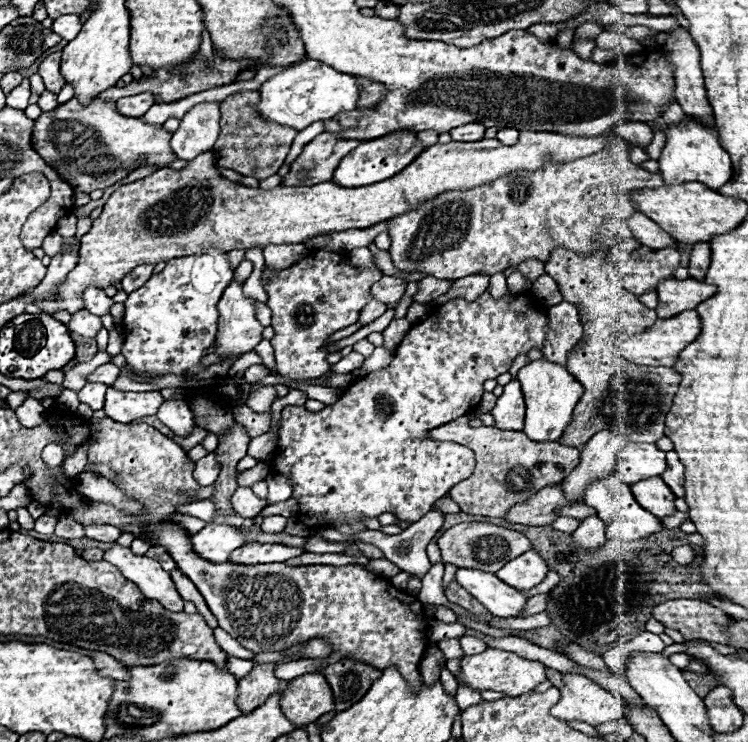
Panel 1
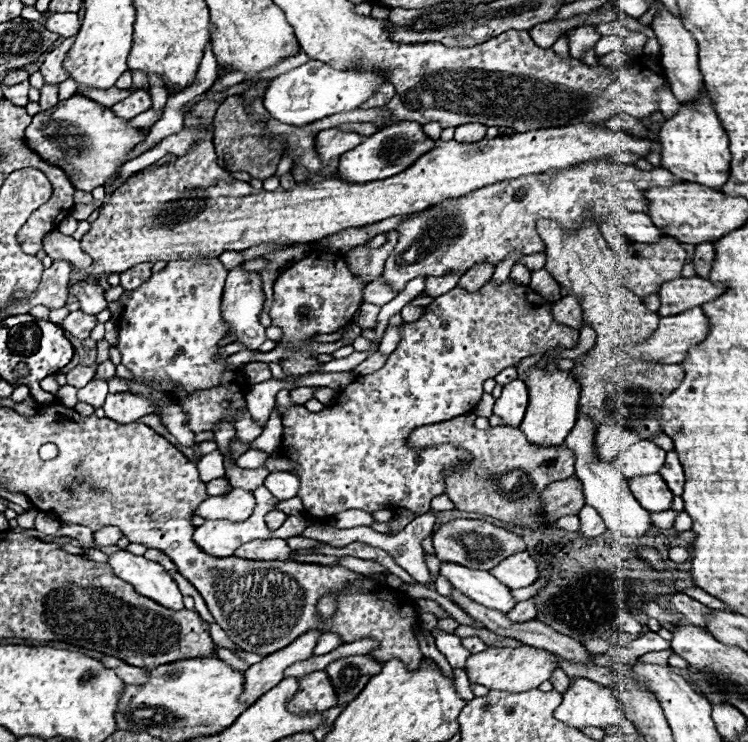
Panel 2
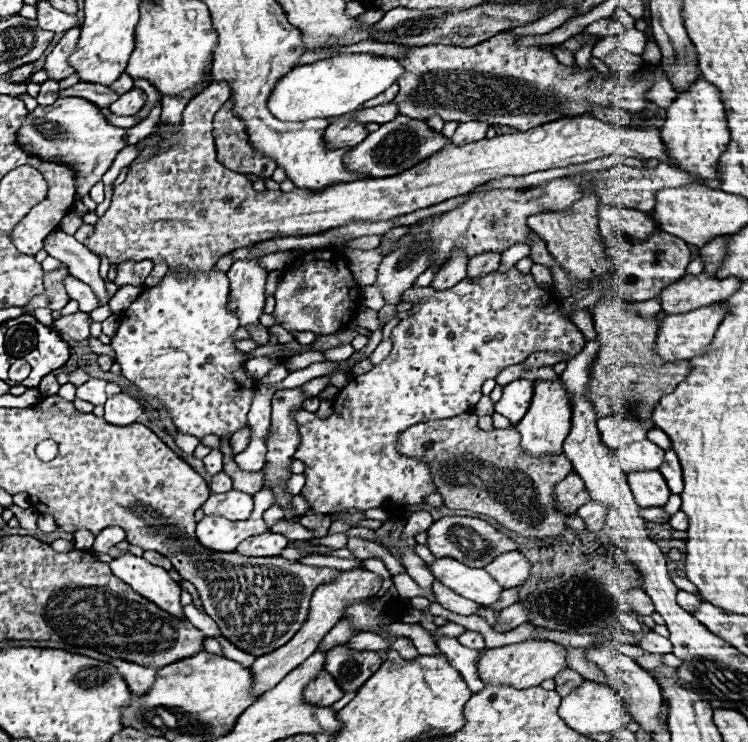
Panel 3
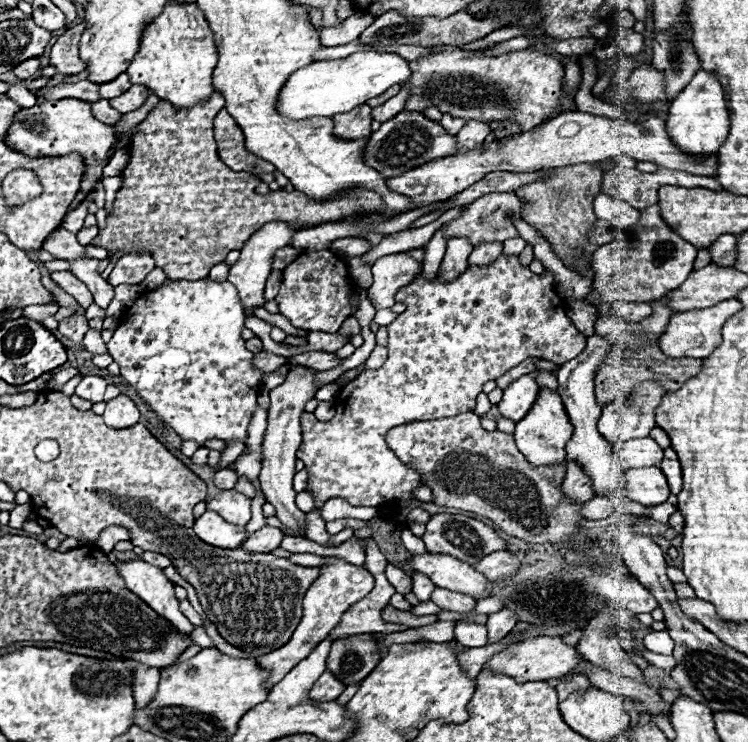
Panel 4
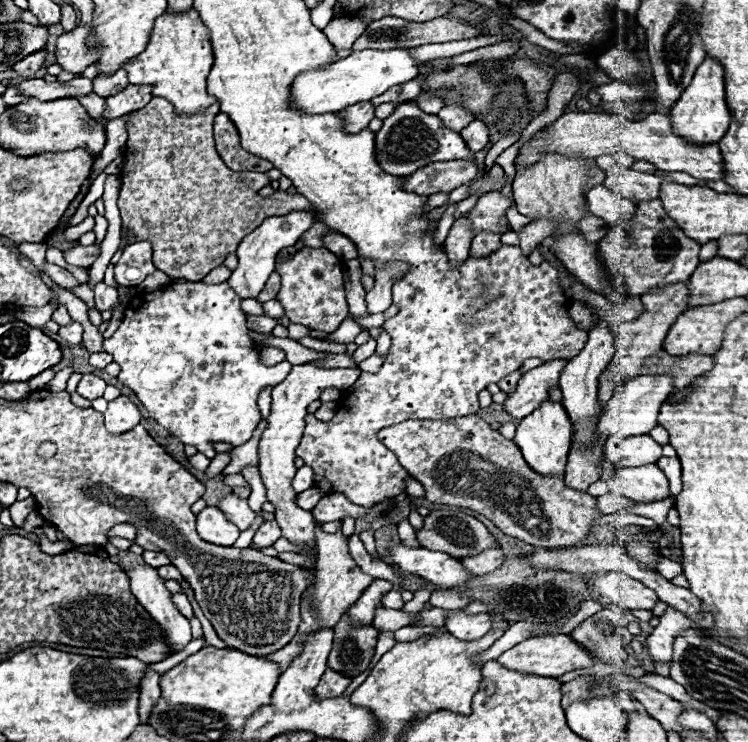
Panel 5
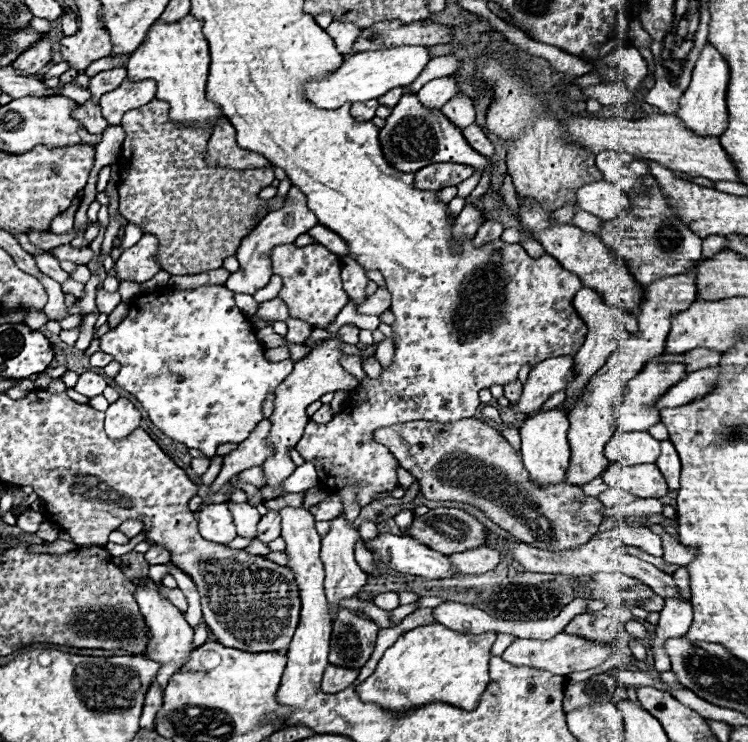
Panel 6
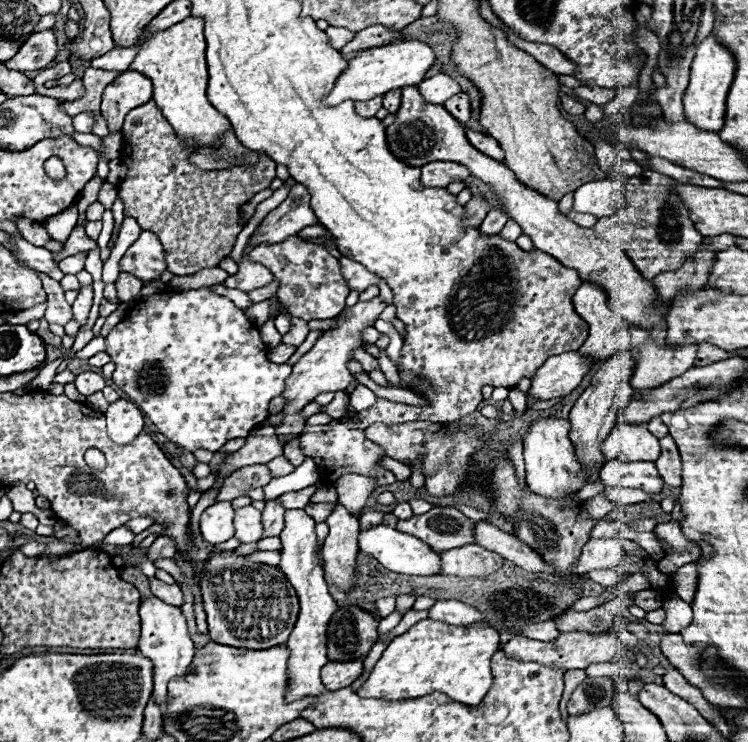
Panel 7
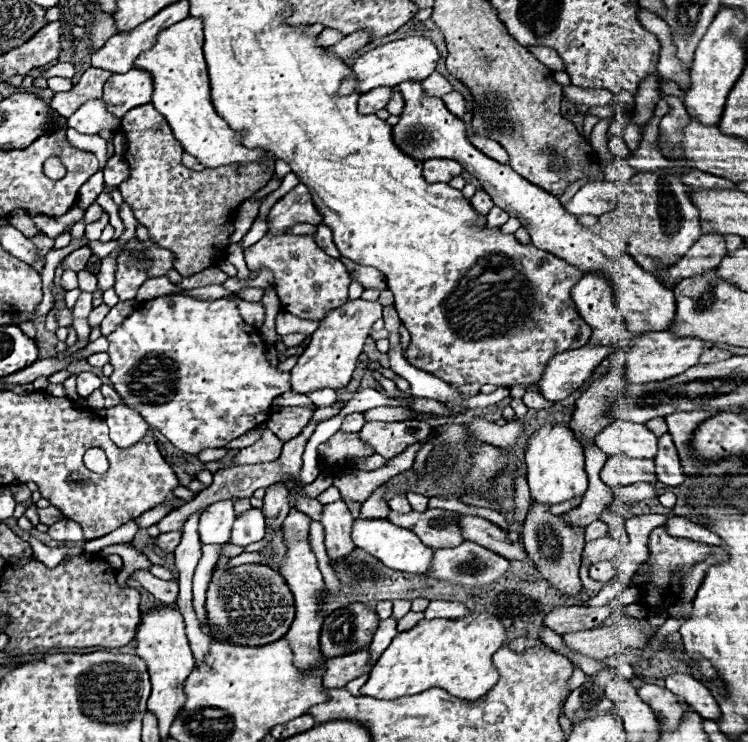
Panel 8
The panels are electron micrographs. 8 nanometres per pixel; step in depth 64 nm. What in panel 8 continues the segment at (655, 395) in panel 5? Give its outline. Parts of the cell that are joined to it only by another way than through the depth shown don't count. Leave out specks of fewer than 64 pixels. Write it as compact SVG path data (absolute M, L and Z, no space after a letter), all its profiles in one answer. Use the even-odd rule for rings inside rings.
M652 332L646 336L636 336L630 340L630 352L626 362L626 380L632 384L646 384L654 380L666 380L670 376L686 372L686 368L692 368L698 364L698 358L704 352L704 340L688 336L680 338L672 332Z

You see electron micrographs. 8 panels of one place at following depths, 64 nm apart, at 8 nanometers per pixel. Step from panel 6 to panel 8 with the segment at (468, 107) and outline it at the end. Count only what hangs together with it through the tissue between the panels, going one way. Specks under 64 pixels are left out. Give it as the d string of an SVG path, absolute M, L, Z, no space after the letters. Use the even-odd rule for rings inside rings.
M450 92L450 94L444 94L442 100L444 100L446 108L452 110L458 118L464 116L464 98L462 98L462 94L458 94L458 92Z

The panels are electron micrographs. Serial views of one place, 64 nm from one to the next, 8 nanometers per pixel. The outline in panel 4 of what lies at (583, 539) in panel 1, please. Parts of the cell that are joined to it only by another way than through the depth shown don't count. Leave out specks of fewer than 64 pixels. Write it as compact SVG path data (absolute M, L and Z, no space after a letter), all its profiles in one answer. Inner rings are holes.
M594 496L590 502L584 504L582 516L588 518L588 520L602 520L608 514L612 514L612 510L614 510L614 502L612 500L602 498L602 496Z

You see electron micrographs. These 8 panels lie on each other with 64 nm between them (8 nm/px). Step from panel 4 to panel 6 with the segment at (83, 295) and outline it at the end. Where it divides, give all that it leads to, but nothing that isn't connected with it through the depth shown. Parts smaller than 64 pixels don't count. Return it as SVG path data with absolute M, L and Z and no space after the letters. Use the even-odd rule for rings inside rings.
M42 252L42 254L34 254L32 256L36 260L36 266L40 268L40 272L44 272L46 276L54 278L56 282L64 282L68 278L68 274L58 266L58 260L54 256L50 256L48 252Z

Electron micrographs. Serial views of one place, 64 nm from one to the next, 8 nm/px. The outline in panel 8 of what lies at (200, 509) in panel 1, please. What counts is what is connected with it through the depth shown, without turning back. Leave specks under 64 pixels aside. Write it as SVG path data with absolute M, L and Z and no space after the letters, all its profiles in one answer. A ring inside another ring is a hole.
M252 508L236 518L230 538L232 544L248 546L252 542L260 542L262 538L264 538L264 516L258 508Z

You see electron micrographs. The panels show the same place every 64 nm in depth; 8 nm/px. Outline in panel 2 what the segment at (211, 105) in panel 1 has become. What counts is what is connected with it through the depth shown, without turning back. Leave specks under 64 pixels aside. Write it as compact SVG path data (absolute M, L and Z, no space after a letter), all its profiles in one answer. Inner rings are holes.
M186 116L186 118L184 118L184 130L182 130L180 134L168 136L168 138L162 140L158 146L150 148L148 152L140 154L140 156L134 158L134 160L128 160L126 164L122 164L122 168L120 168L120 178L126 180L126 178L128 178L130 174L134 174L136 170L144 170L146 166L158 162L158 160L164 158L166 154L182 156L186 150L190 150L190 144L196 142L198 134L194 134L194 132L196 132L196 126L198 126L198 124L200 124L200 122L198 122L196 118Z

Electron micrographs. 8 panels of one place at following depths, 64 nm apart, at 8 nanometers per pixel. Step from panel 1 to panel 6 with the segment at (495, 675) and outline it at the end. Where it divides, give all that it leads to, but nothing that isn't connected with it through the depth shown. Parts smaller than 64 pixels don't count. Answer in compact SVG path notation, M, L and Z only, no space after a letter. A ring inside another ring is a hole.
M558 634L550 640L526 640L526 638L516 638L502 654L502 658L514 666L532 666L532 668L540 668L540 670L548 670L554 674L570 674L570 672L580 672L580 670L592 670L598 668L600 662L608 660L608 656L614 652L612 646L606 644L598 644L592 640L586 640L582 636L574 636L574 634Z

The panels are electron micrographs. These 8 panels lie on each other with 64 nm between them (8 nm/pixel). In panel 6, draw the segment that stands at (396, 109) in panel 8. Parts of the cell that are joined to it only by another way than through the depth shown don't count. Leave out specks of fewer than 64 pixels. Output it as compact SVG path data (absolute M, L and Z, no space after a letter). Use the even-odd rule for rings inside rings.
M394 88L394 90L386 92L386 96L380 96L380 98L378 98L378 102L380 102L382 106L394 108L394 106L398 104L398 100L400 100L400 96L402 96L402 94L404 94L404 88Z

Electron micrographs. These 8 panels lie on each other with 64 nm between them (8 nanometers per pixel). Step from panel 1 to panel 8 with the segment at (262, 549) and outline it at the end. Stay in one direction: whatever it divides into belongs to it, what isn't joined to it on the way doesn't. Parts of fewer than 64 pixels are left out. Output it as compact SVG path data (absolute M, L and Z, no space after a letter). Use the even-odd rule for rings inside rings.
M274 484L270 488L266 488L266 496L264 496L264 506L262 512L268 520L268 524L272 528L278 528L284 518L290 512L290 504L288 504L288 488L282 484Z

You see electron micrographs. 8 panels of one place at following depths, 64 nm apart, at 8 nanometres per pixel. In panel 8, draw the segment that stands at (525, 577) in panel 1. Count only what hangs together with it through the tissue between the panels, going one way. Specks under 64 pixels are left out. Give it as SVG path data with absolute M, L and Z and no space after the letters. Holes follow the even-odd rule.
M464 540L462 544L458 544L454 548L434 550L432 566L426 572L426 576L436 578L436 580L448 580L448 582L464 586L464 588L484 588L484 586L490 586L492 582L496 582L498 578L502 578L506 574L508 566L510 566L510 560L506 560L504 556L498 556L496 552L484 548L476 542Z

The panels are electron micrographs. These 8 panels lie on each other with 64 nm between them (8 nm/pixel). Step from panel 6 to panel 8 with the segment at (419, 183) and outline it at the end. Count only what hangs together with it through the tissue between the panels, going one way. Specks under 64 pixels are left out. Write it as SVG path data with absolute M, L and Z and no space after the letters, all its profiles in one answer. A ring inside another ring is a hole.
M426 160L424 178L428 182L450 182L454 176L462 174L462 166L456 160Z

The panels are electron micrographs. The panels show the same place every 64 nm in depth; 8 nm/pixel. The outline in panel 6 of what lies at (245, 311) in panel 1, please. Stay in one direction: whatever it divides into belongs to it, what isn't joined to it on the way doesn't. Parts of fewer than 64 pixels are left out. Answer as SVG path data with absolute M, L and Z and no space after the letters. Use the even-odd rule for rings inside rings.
M292 186L292 190L286 196L286 204L274 212L268 212L260 224L242 240L236 258L240 262L240 270L230 274L230 278L226 280L226 288L230 288L232 292L242 292L242 294L254 294L258 288L262 288L262 284L268 284L270 276L272 276L272 268L270 268L270 260L268 260L268 252L274 246L282 246L282 244L292 244L300 234L308 232L312 226L318 224L314 212L308 210L306 206L306 194L302 194L300 188Z

